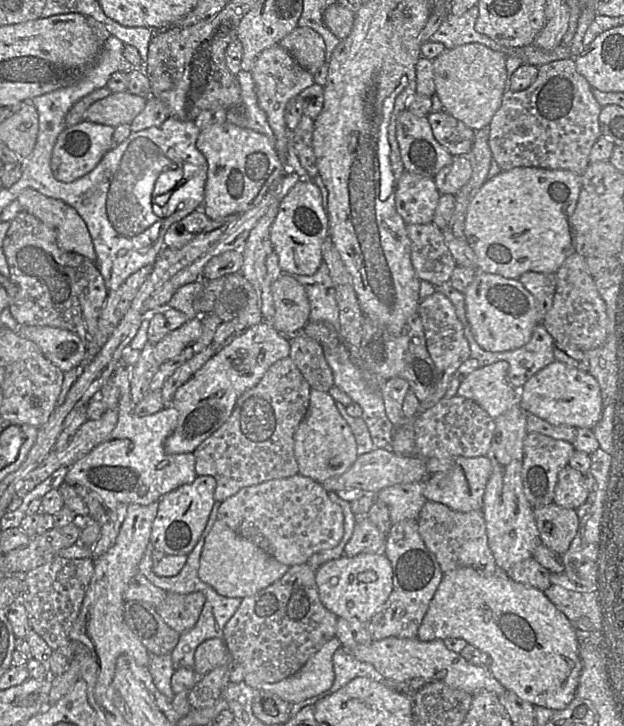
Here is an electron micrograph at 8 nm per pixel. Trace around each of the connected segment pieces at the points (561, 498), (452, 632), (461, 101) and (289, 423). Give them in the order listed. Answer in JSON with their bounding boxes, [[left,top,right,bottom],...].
[[553,465,586,510],[416,567,581,709],[432,43,509,132],[193,357,312,503]]

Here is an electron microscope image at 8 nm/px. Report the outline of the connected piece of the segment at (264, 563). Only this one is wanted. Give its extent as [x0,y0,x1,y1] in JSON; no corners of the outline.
[198,520,289,599]

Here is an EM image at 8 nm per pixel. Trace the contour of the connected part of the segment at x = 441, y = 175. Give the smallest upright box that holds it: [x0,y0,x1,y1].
[434,156,472,195]

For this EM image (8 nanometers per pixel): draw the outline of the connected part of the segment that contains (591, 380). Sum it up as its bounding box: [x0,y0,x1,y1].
[518,361,602,429]

